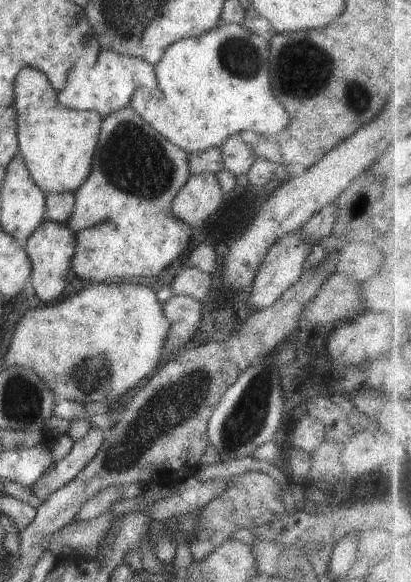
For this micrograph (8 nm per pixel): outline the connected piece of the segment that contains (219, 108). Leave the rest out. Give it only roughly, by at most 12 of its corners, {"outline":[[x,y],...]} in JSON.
{"outline":[[221,23],[137,65],[131,107],[187,153],[290,117],[267,40]]}

